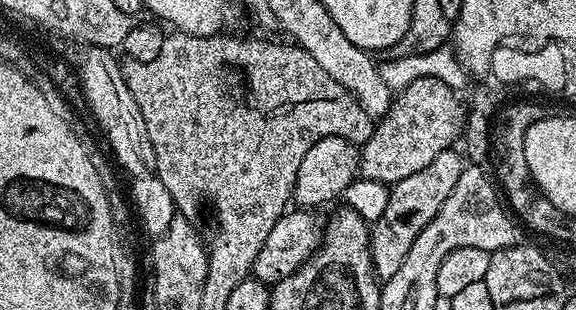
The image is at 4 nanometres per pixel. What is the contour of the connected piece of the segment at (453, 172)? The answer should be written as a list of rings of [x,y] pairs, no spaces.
[[[451,148],[435,155],[435,159],[431,159],[431,163],[423,167],[423,171],[407,175],[407,179],[390,188],[387,209],[379,220],[372,222],[369,238],[373,269],[378,278],[384,279],[399,271],[407,251],[411,251],[411,243],[415,243],[415,239],[419,239],[419,231],[423,231],[423,227],[427,227],[427,223],[431,223],[431,219],[439,215],[439,207],[443,207],[447,195],[451,195],[455,182],[459,180],[459,175],[463,175],[465,167],[462,154],[456,148]]]

